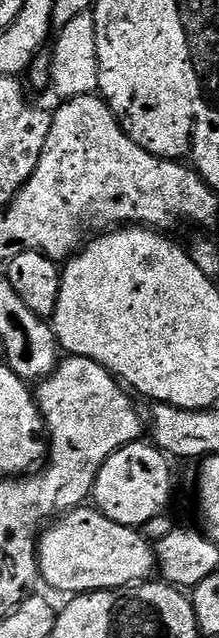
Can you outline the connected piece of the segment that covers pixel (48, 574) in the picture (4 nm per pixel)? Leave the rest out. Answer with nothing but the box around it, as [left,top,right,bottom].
[37,508,155,596]

